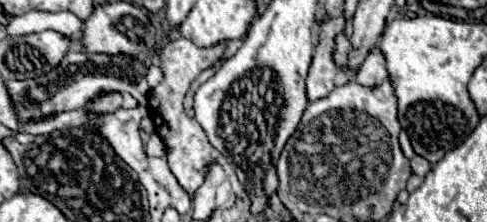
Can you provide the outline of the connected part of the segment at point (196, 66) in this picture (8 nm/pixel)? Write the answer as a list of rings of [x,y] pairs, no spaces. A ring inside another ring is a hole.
[[[179,38],[175,42],[169,42],[163,48],[163,52],[161,52],[161,68],[165,72],[165,80],[151,90],[151,98],[149,98],[149,106],[151,106],[153,118],[157,118],[161,114],[161,118],[165,120],[165,122],[159,122],[155,126],[155,130],[163,138],[163,142],[167,146],[167,160],[169,160],[171,172],[175,174],[175,178],[179,180],[179,184],[189,194],[193,194],[203,184],[203,180],[205,180],[203,166],[207,166],[215,158],[215,148],[209,144],[207,134],[203,132],[203,128],[199,126],[199,122],[195,118],[189,118],[185,114],[183,98],[185,98],[185,92],[187,92],[189,84],[205,68],[213,66],[221,58],[221,54],[225,52],[225,48],[227,48],[227,42],[221,42],[221,44],[211,46],[211,48],[199,48],[199,46],[195,46],[187,38]]]

